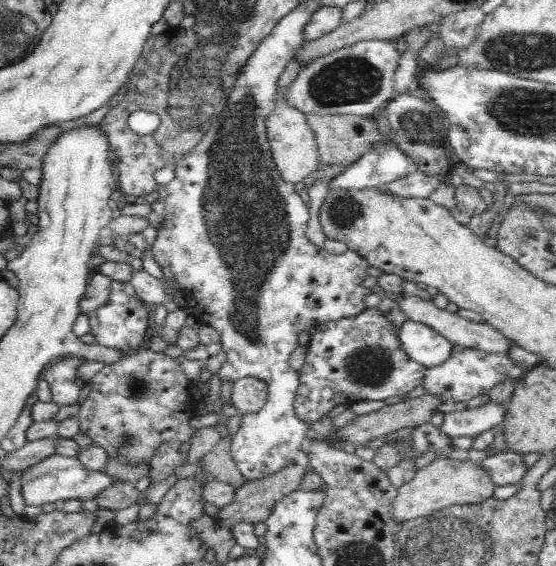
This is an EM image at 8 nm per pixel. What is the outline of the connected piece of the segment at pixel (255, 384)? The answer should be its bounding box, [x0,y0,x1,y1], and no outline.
[231,377,267,415]

